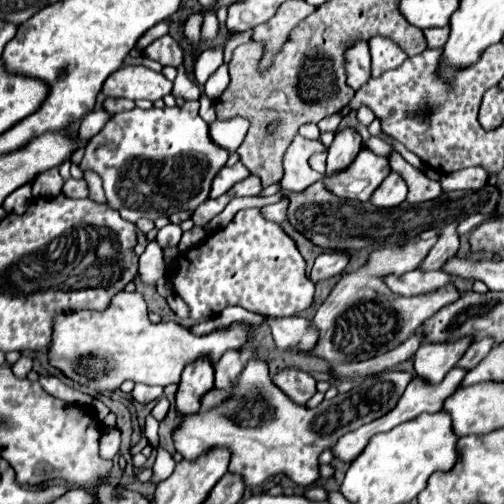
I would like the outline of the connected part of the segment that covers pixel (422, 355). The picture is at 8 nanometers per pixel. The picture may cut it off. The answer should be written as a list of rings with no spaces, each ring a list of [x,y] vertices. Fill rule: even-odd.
[[[470,339],[454,343],[422,343],[414,355],[416,375],[428,383],[440,383],[470,347]]]

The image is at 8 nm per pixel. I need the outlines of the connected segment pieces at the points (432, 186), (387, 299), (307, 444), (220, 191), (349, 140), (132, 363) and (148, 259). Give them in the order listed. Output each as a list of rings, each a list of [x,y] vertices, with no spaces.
[[[396,151],[390,155],[390,167],[392,167],[392,171],[400,173],[404,177],[406,185],[408,185],[408,197],[406,197],[406,201],[410,201],[410,203],[422,203],[422,201],[428,201],[428,199],[436,199],[442,193],[438,181],[428,179],[422,171],[418,171],[416,167],[412,167]]]
[[[438,235],[428,240],[410,241],[398,249],[378,249],[370,255],[368,263],[362,269],[344,275],[310,321],[320,335],[320,343],[316,343],[310,355],[326,359],[328,363],[350,363],[370,359],[406,341],[410,335],[416,333],[416,329],[420,329],[426,317],[436,315],[444,305],[456,301],[460,293],[454,285],[438,289],[430,295],[400,297],[392,293],[384,283],[384,277],[390,273],[404,273],[416,269],[437,240]]]
[[[248,361],[238,385],[232,391],[232,397],[218,409],[210,409],[206,413],[200,411],[182,419],[180,427],[174,429],[174,445],[176,451],[188,461],[196,461],[198,455],[204,455],[216,447],[228,449],[228,473],[240,475],[246,487],[262,485],[266,479],[280,473],[298,485],[310,485],[320,477],[318,455],[332,447],[344,433],[350,433],[396,407],[410,381],[412,373],[384,371],[366,377],[360,387],[348,391],[346,395],[338,393],[334,399],[330,399],[330,403],[322,401],[316,409],[306,409],[292,403],[272,383],[266,363]]]
[[[236,163],[234,167],[224,167],[224,169],[216,175],[216,179],[214,179],[214,183],[212,183],[210,197],[220,197],[220,195],[224,195],[228,189],[232,189],[238,181],[246,179],[248,175],[250,175],[250,171],[248,171],[242,163]]]
[[[342,129],[336,133],[332,145],[328,147],[328,167],[326,175],[336,175],[336,171],[344,171],[344,167],[350,167],[352,159],[362,149],[362,137],[356,129]]]
[[[120,291],[102,313],[76,311],[54,319],[50,365],[94,391],[114,391],[126,379],[166,387],[170,383],[180,383],[184,367],[198,357],[208,357],[210,363],[216,365],[226,351],[240,351],[252,337],[254,329],[256,325],[250,323],[232,323],[198,337],[176,321],[152,323],[146,313],[144,297],[136,291]]]
[[[150,241],[146,251],[140,255],[140,271],[138,273],[140,273],[142,283],[152,283],[152,285],[166,275],[164,255],[156,241]]]

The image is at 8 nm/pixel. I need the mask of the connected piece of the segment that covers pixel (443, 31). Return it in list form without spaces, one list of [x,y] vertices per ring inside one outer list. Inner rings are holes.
[[[440,27],[440,29],[428,29],[428,31],[424,31],[428,49],[440,49],[440,47],[444,47],[444,43],[448,39],[448,31],[450,31],[450,27]]]

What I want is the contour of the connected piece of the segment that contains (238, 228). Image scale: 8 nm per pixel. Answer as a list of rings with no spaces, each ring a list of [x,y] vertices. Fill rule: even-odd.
[[[258,207],[242,209],[234,219],[208,235],[204,243],[178,257],[178,267],[170,269],[174,291],[188,303],[194,321],[206,321],[230,305],[240,305],[254,313],[288,317],[312,303],[314,283],[306,277],[306,261],[296,241],[280,223],[264,219]]]

